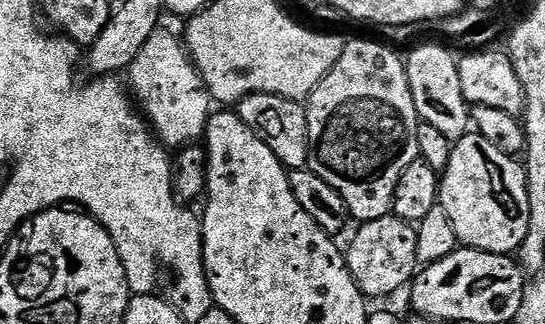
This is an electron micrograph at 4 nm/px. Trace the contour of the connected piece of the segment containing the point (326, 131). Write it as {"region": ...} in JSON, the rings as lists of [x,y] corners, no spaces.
{"region":[[[351,38],[340,53],[336,65],[332,65],[332,69],[318,82],[310,98],[305,100],[304,106],[308,121],[308,145],[310,146],[309,170],[314,171],[316,177],[328,181],[328,185],[332,185],[332,189],[336,189],[336,193],[340,193],[340,197],[344,197],[344,205],[348,205],[351,220],[363,224],[368,221],[376,221],[376,217],[391,214],[394,209],[394,194],[396,185],[400,181],[400,173],[404,173],[404,169],[408,169],[408,165],[412,165],[420,157],[418,153],[418,124],[420,120],[416,113],[416,105],[412,101],[412,89],[408,85],[408,73],[403,56],[401,54],[398,56],[392,48],[385,47],[382,43],[373,43],[370,39],[353,40]]]}

